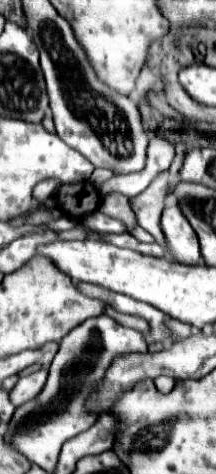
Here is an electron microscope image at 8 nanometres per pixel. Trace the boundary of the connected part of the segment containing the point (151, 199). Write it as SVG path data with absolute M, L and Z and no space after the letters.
M161 172L149 186L145 192L141 192L139 196L133 198L133 210L137 214L137 220L139 220L139 226L145 228L153 238L155 242L167 252L167 240L161 232L161 226L159 226L159 218L161 218L161 210L163 210L163 202L165 202L165 196L167 196L167 176L169 172Z

